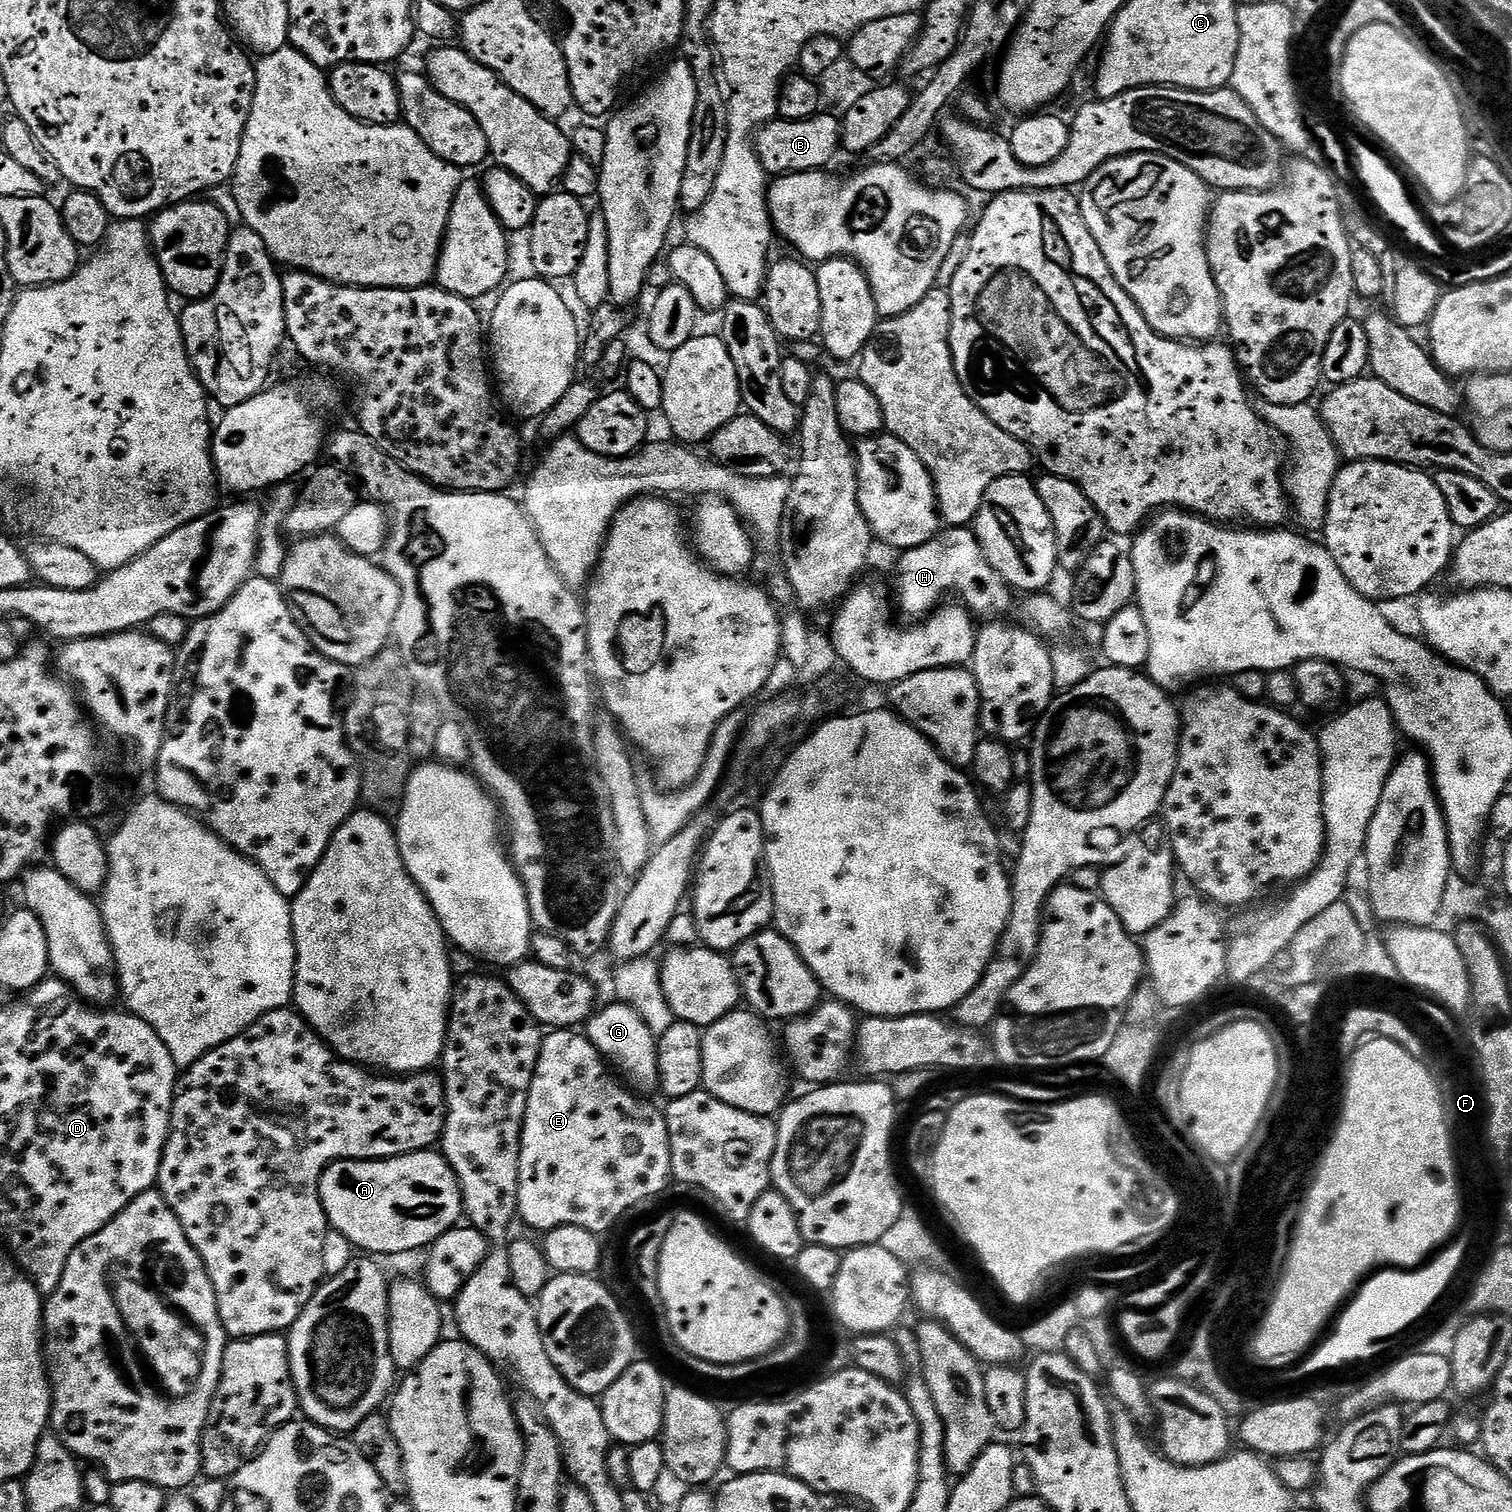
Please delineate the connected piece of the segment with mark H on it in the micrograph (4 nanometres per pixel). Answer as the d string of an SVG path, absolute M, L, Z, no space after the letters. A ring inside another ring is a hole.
M948 526L941 529L930 542L905 549L892 574L892 588L898 597L897 609L912 620L920 620L936 610L945 599L944 594L956 592L959 603L977 617L998 618L1008 614L1014 602L1013 589L997 574L985 558L973 529Z

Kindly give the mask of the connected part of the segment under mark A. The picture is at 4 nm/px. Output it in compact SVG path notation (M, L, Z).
M436 1150L395 1156L389 1160L334 1160L320 1175L320 1204L324 1207L324 1212L328 1216L329 1225L335 1231L345 1236L359 1251L361 1248L364 1251L361 1253L375 1254L377 1257L396 1256L399 1252L416 1252L419 1248L421 1250L427 1249L442 1234L446 1234L461 1223L460 1215L463 1214L464 1208L466 1208L466 1202L460 1193L460 1183L454 1174L454 1170L448 1165L448 1161L444 1159L443 1155Z

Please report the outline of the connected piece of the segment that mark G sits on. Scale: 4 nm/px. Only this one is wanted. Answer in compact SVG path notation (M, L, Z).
M613 1003L609 1008L601 1007L592 1013L592 1017L586 1022L586 1035L605 1061L619 1073L634 1092L642 1096L650 1096L650 1093L655 1093L660 1086L656 1053L657 1037L628 1004Z

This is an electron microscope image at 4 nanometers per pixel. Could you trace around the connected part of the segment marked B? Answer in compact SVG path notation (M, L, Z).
M817 114L809 120L777 118L756 134L756 153L769 177L786 176L789 172L814 172L827 169L840 148L840 122L834 115Z

